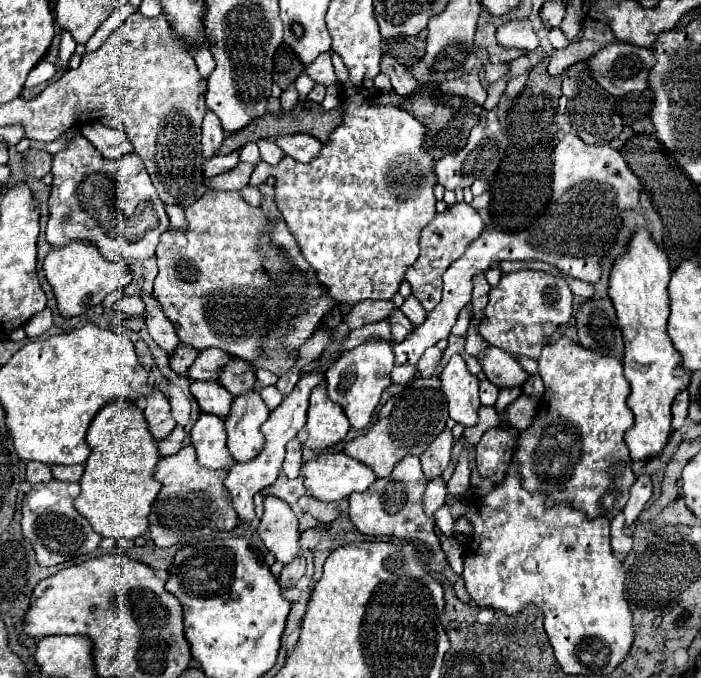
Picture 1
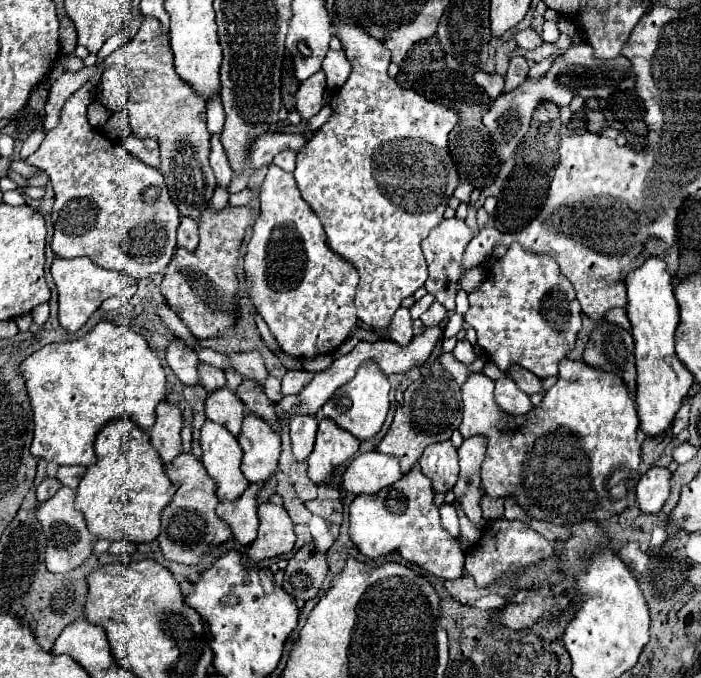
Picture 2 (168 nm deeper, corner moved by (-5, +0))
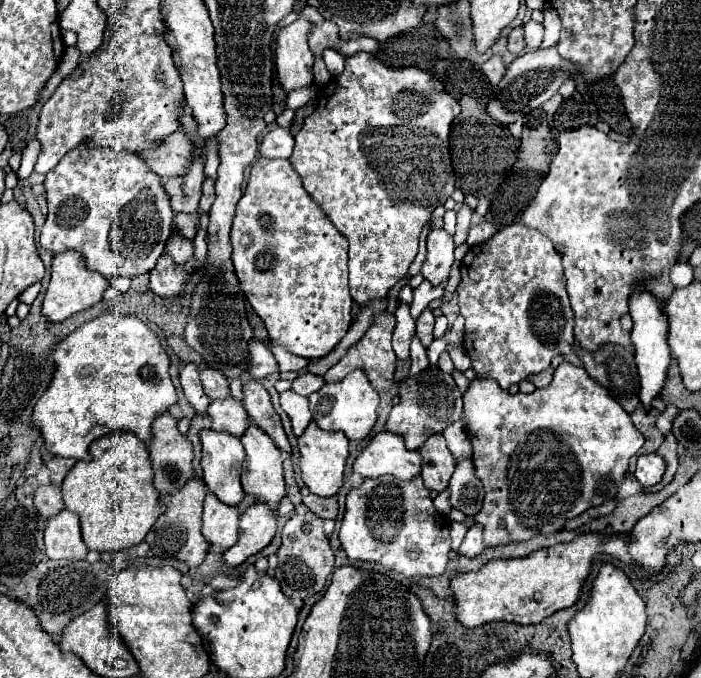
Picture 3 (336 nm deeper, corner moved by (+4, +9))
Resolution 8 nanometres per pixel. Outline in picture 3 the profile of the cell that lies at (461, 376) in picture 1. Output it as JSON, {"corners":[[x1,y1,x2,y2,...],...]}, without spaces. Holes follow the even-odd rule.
{"corners":[[562,361,558,365,558,369,554,371,554,377,552,377,552,383,544,389,536,389,534,393,516,393,516,395,510,395,508,391,504,391,494,379,484,379,484,377,476,377,470,381,466,393,464,393,464,413,462,413,462,419,464,419,464,431,472,443,472,461,474,461,474,469,476,469,476,477,482,481,482,487,486,491,486,497,484,497,484,505,480,509,480,513,474,517,476,523,480,523,484,527,484,541,494,547,494,545,504,545,504,543,510,543,510,541,526,541,530,539,532,535,536,533,542,533,542,535,552,535,556,531,562,529,562,525,578,515,582,515,586,509,590,507,596,507,596,505,602,505,604,501,612,501,616,499,618,495,618,489,628,473,628,461,632,455,638,453,638,449,644,445,644,437,642,433,632,425,630,421,630,415,620,407,620,403,616,403,616,399,612,399,612,395,608,395,604,391,604,387,600,387,600,383,596,383,582,367,576,367,568,361]]}

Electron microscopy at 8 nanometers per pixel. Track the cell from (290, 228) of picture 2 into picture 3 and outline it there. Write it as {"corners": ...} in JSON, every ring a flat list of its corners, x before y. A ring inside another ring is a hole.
{"corners":[[260,157,252,165,246,191,236,205,230,241,234,249,232,263,240,287,256,315,264,321,270,339,304,359,328,355,346,335,352,323,352,297,348,289,348,241,336,227,332,227,324,211,316,207,312,197,302,187,302,181,292,169,290,161]]}

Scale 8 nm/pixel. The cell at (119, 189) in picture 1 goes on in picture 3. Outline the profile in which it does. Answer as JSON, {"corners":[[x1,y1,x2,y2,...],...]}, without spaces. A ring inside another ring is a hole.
{"corners":[[74,147,60,159,60,163,46,173,46,201,48,215,40,233,40,245,46,251,62,253,68,249,80,251,86,259,86,265,108,279,114,277,136,277,154,269,158,257,164,253,166,239,172,231,174,211,170,209,168,193,162,187,162,181,148,165,128,151,116,151,110,147]]}

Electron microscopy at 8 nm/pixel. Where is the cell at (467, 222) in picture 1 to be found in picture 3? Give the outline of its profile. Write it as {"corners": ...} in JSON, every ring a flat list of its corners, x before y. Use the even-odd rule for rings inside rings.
{"corners":[[432,229,428,235,428,255,422,265,422,275,432,285,442,285,448,279,454,263,454,237,446,229]]}

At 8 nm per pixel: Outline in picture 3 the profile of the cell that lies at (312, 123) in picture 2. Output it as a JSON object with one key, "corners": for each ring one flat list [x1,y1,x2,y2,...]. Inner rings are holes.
{"corners":[[276,127,274,131,270,131,262,143,260,143,260,155,262,157,276,157,276,159,290,159,294,151,294,137,290,133,290,129,286,127]]}

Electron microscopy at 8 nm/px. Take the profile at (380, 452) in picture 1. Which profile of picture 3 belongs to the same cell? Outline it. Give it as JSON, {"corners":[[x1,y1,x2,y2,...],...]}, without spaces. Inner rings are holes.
{"corners":[[438,365,426,367,418,375,410,375,406,379,398,381,398,397,400,403,396,403,390,411,390,417,386,421,386,431,394,435,404,437,404,445,408,449,420,449,422,443,434,435,440,433,450,423,458,421,462,415,462,393,458,385,454,383,452,375,440,371]]}

